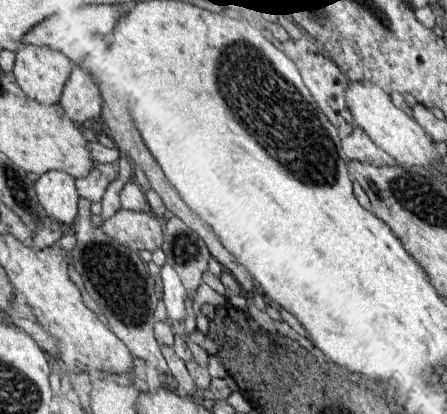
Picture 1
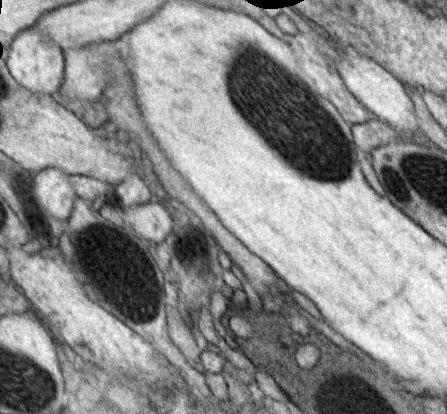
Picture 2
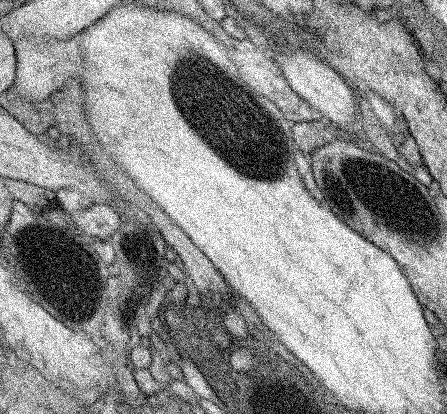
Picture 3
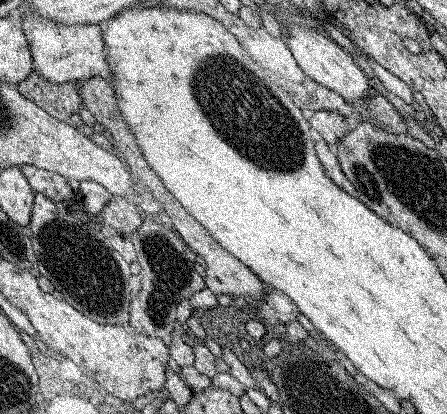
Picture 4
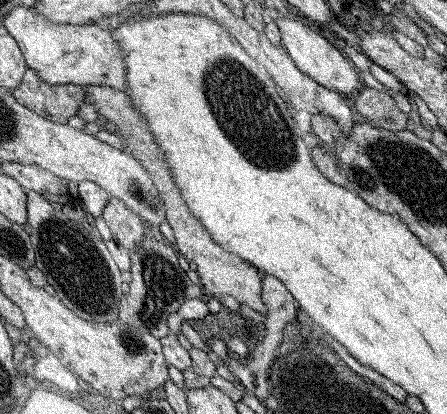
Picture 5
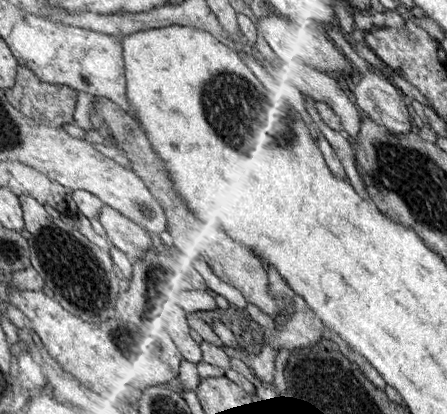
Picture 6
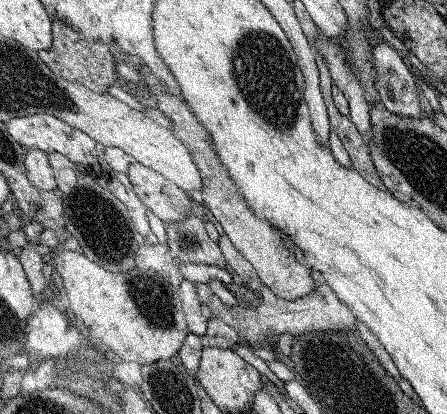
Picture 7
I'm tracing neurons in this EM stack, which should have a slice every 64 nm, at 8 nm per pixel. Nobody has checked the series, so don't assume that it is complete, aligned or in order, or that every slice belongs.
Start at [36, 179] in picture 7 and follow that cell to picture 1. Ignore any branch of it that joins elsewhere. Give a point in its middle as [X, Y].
[57, 192]

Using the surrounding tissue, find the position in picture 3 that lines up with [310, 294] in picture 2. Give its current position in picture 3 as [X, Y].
[249, 300]

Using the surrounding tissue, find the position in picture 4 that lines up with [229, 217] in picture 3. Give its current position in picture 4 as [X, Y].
[252, 214]

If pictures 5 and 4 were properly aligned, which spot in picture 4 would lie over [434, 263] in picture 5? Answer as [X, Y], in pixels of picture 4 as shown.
[437, 276]

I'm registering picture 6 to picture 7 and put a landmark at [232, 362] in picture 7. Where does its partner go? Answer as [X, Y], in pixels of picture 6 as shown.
[230, 390]

